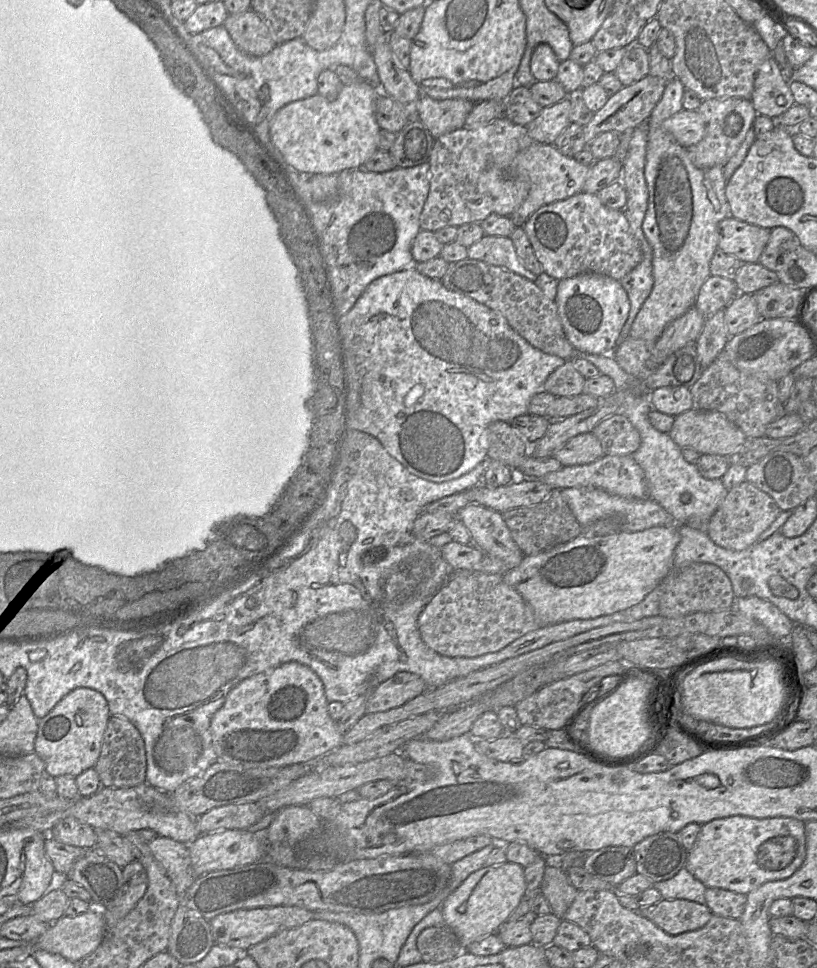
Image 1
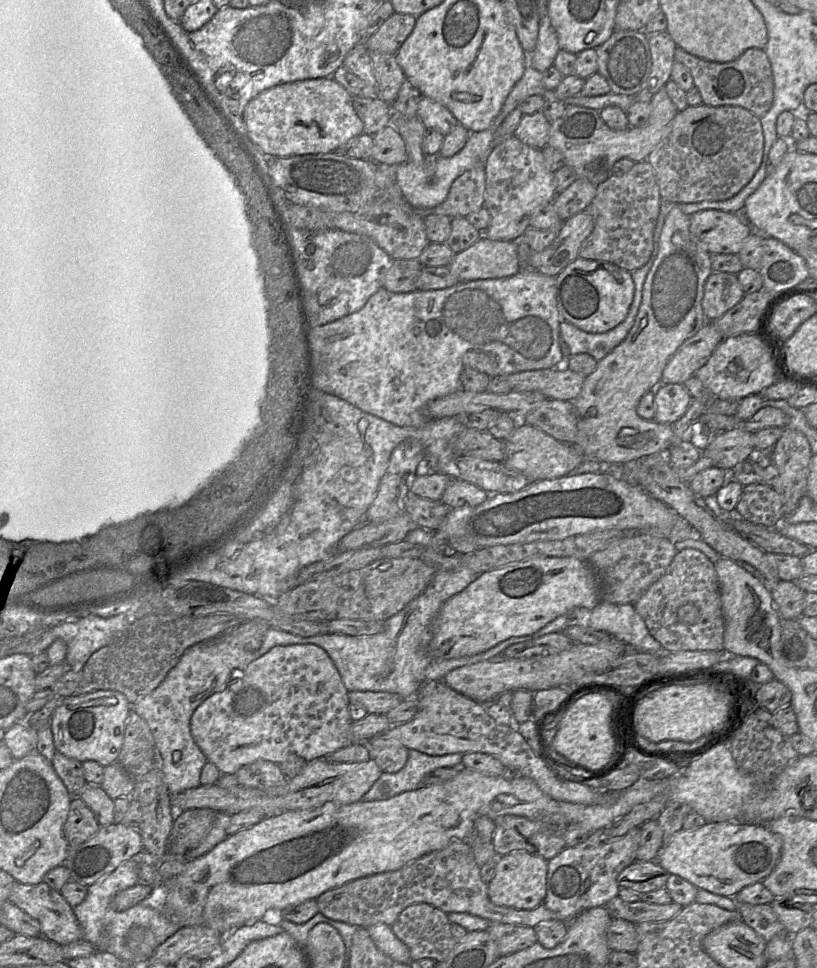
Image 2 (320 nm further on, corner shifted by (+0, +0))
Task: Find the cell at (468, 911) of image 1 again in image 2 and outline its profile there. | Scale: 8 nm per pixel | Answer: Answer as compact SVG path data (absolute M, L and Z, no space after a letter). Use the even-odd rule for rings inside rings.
M513 851L497 857L495 875L488 883L488 896L498 906L518 910L532 910L543 903L546 896L548 861L527 851Z

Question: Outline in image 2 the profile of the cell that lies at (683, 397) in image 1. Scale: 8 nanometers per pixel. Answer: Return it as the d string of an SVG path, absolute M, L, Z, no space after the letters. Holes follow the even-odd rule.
M661 384L652 391L656 406L654 420L662 424L674 424L686 413L693 401L683 384Z

